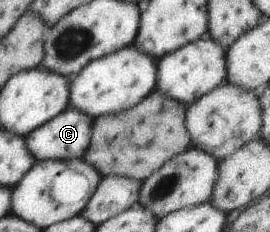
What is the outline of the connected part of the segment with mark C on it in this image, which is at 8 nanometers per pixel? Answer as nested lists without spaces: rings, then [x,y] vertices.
[[[68,107],[32,130],[26,141],[37,161],[81,159],[91,142],[91,118],[79,109]]]

